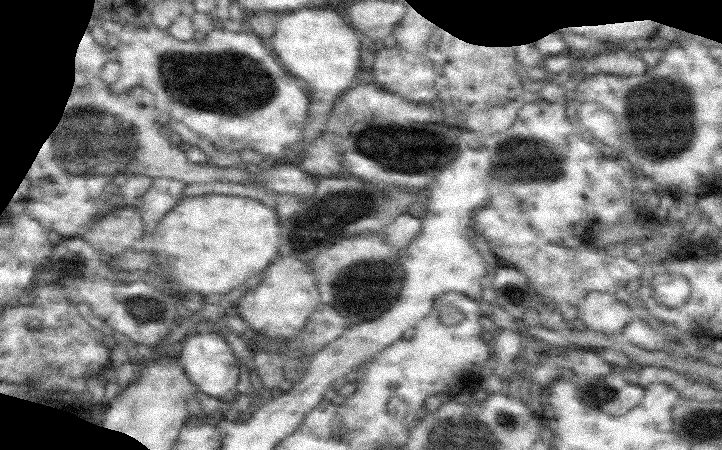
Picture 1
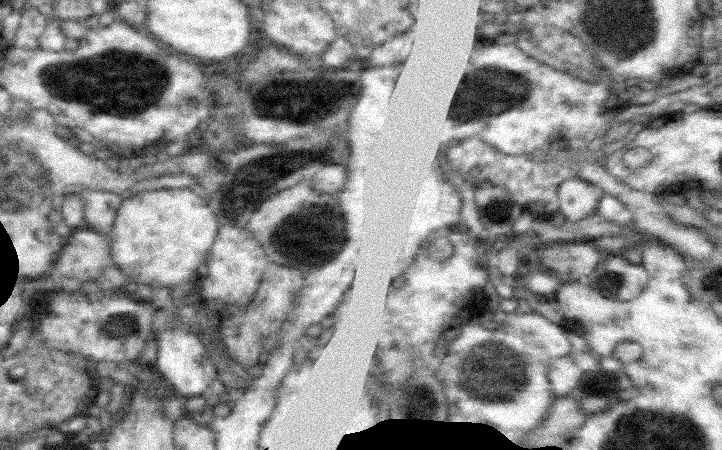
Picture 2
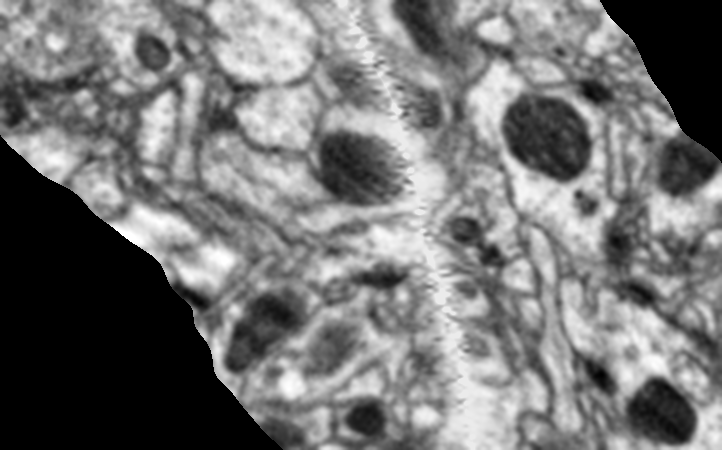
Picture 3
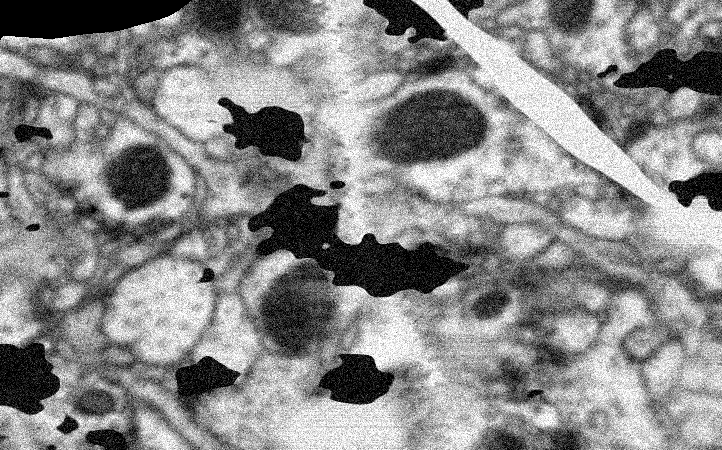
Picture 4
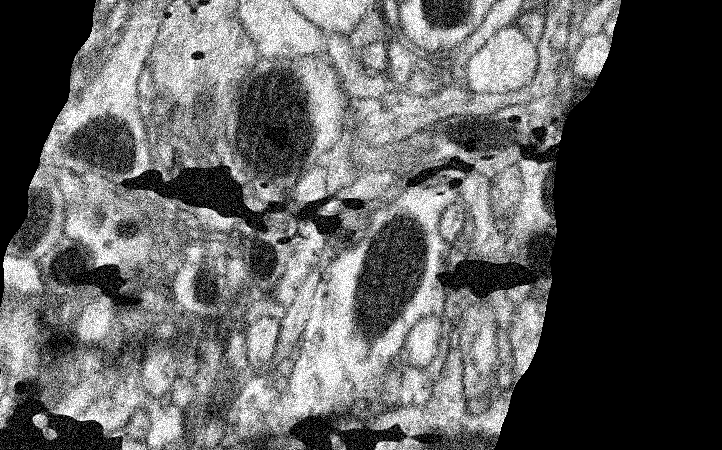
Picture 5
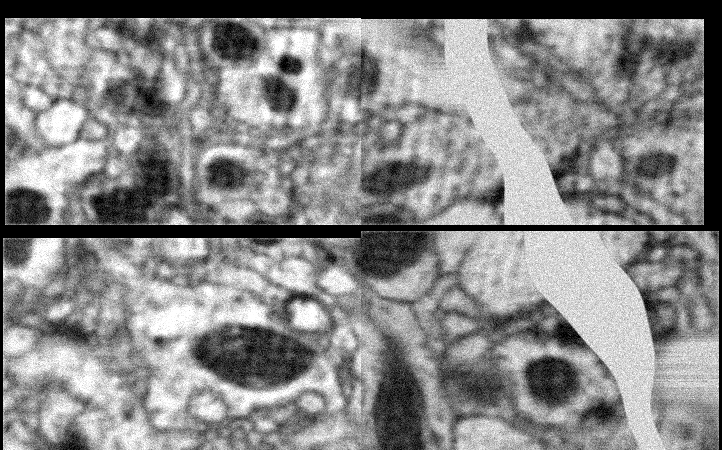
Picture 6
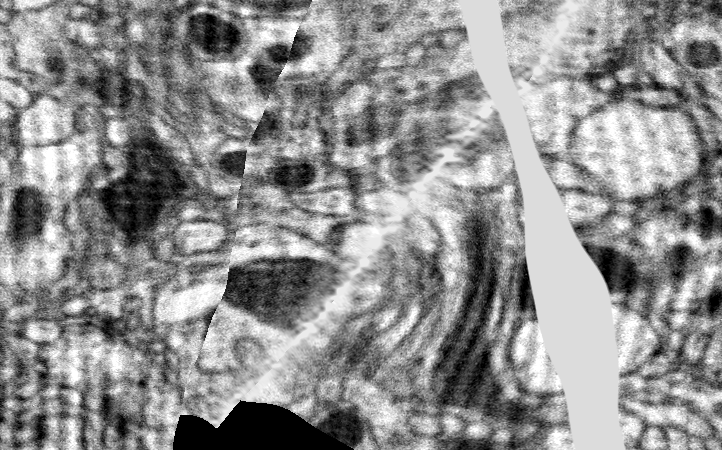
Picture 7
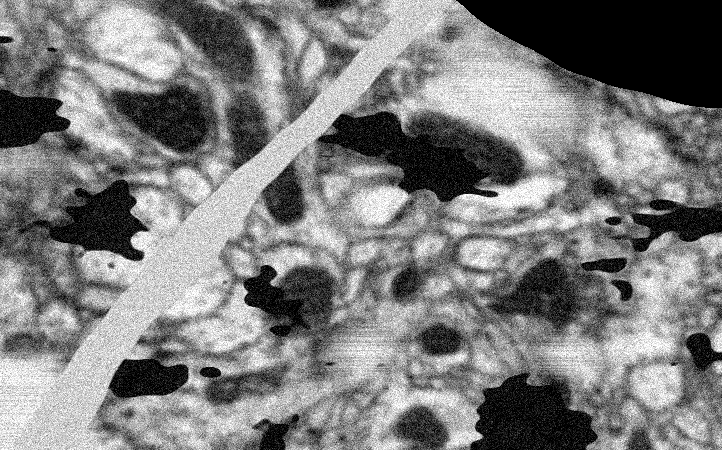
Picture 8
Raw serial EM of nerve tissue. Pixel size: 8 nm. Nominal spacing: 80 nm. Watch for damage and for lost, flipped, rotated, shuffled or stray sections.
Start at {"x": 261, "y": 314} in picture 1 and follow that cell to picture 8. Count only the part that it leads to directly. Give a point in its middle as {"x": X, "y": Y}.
{"x": 238, "y": 326}

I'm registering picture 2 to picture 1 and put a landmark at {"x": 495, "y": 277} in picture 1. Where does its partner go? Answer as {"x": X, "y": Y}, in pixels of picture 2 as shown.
{"x": 476, "y": 200}

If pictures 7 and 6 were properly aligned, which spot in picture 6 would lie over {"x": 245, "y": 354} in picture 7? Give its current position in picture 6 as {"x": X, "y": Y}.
{"x": 204, "y": 408}

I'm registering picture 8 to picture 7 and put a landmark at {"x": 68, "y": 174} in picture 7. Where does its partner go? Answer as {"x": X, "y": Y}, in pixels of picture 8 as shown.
{"x": 629, "y": 332}

